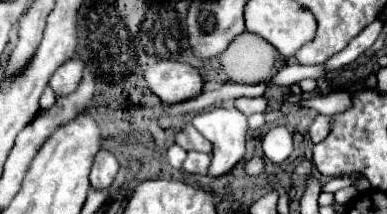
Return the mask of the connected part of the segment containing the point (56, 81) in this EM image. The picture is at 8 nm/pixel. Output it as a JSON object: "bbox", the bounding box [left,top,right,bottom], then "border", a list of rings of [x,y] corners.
{"bbox":[50,59,84,97],"border":[[[70,59],[66,61],[50,79],[50,87],[56,93],[56,97],[64,97],[70,95],[78,89],[80,81],[82,81],[82,71],[84,65],[80,59]]]}

